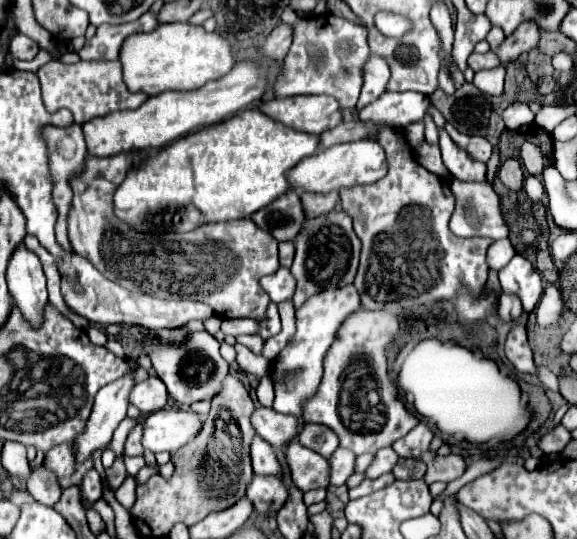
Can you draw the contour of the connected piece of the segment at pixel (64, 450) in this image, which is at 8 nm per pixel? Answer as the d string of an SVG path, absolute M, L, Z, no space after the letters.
M60 444L60 446L54 446L52 450L48 450L46 456L44 456L44 466L50 468L58 478L70 476L74 472L72 446L70 444Z

